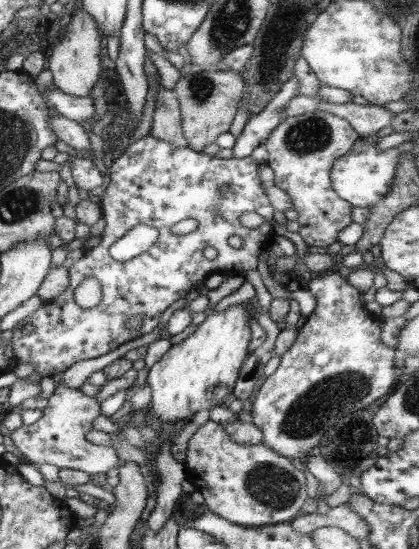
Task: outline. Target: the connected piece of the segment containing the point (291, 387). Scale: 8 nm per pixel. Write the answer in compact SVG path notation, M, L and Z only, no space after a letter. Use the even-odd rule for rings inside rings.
M328 271L313 274L308 290L316 298L316 307L302 329L296 342L281 356L276 372L266 377L258 388L252 410L252 423L264 436L263 443L284 458L300 458L303 461L316 451L324 434L332 429L340 418L361 410L384 396L394 384L394 350L380 341L380 323L376 315L360 302L363 293L346 276Z

